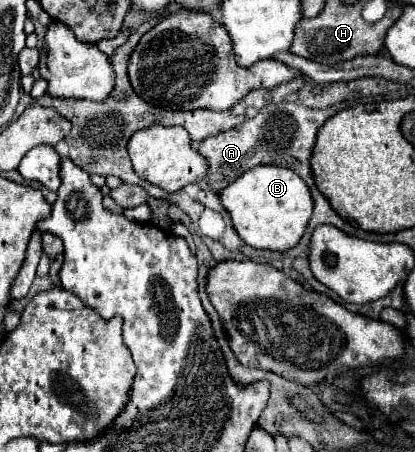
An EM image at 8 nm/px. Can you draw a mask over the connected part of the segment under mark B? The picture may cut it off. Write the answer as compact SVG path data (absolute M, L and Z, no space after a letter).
M262 165L248 169L242 177L220 191L220 201L230 211L232 225L240 239L256 249L284 253L296 247L312 217L312 195L308 193L308 185L304 185L298 173L288 167Z

